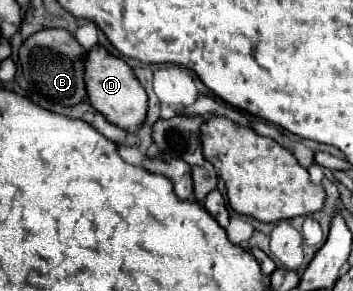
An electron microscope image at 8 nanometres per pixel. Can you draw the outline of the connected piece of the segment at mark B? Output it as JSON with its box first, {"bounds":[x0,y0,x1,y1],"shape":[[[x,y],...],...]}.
{"bounds":[19,28,87,106],"shape":[[[47,28],[29,36],[19,50],[19,64],[31,90],[49,100],[53,106],[75,106],[85,100],[87,90],[83,82],[85,50],[79,46],[75,36],[61,28]]]}

